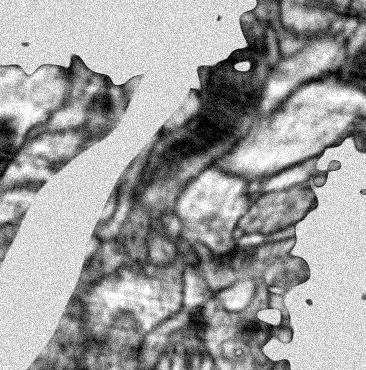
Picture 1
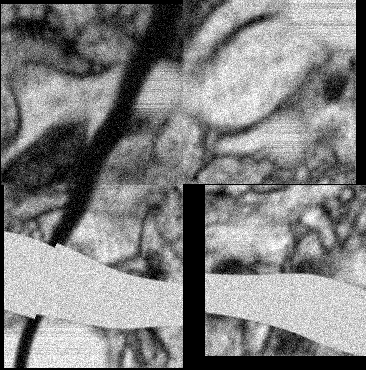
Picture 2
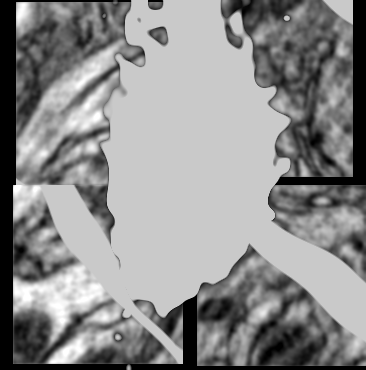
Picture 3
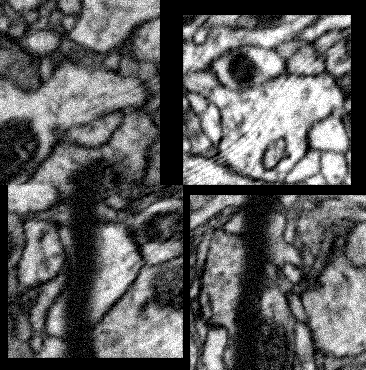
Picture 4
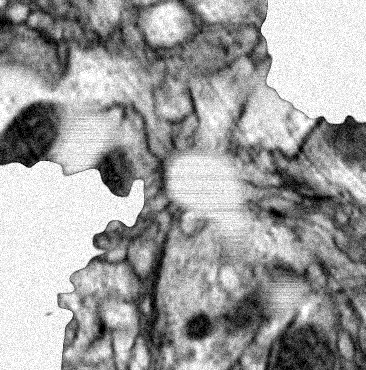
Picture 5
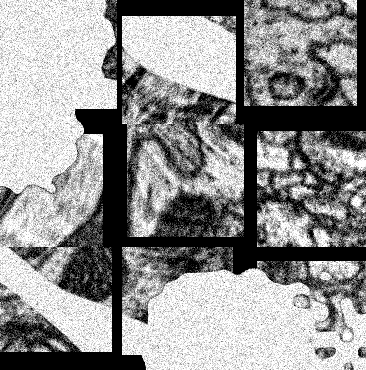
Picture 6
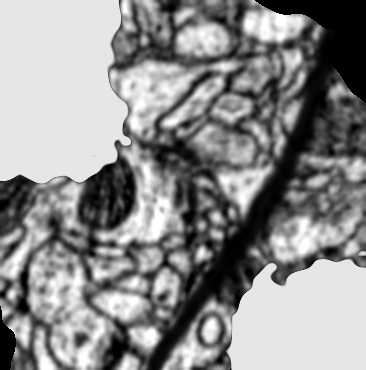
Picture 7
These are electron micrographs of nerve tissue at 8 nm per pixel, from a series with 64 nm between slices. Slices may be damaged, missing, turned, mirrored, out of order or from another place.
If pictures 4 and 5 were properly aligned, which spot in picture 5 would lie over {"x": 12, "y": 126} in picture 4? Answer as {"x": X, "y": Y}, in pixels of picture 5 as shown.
{"x": 36, "y": 112}

